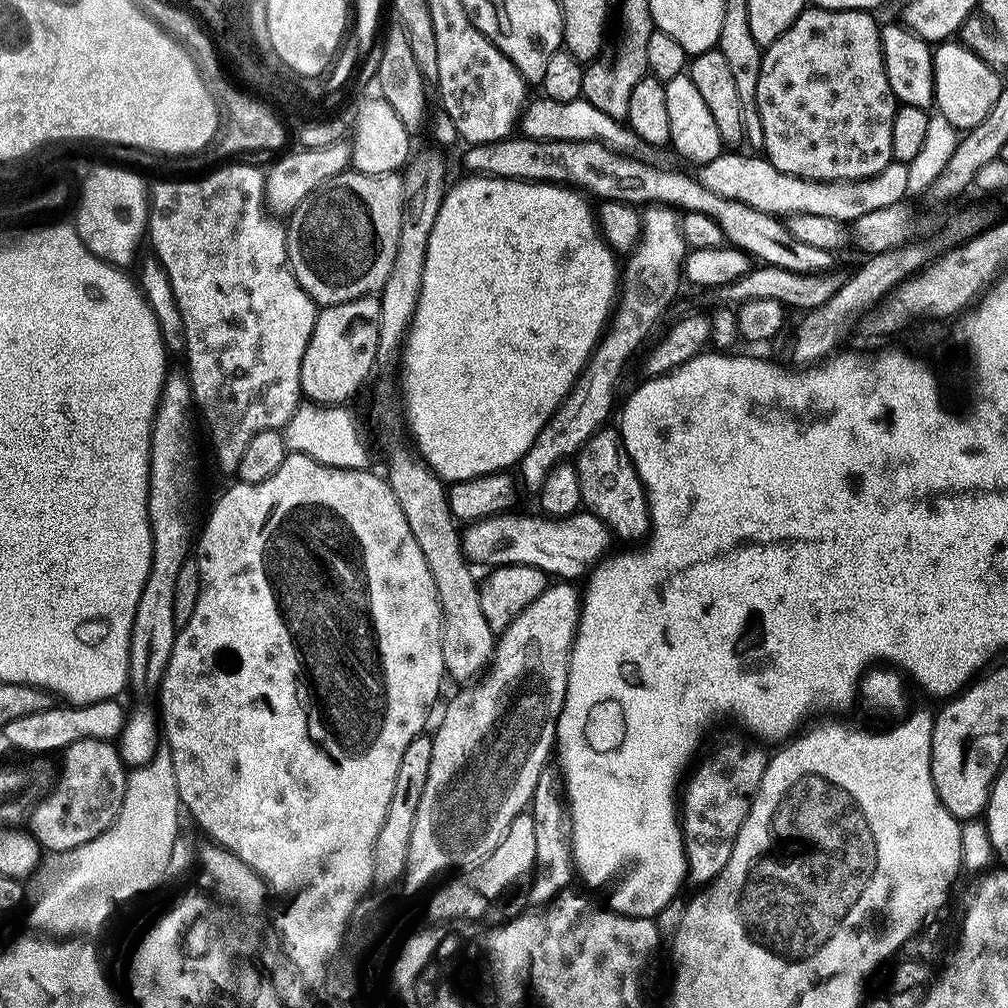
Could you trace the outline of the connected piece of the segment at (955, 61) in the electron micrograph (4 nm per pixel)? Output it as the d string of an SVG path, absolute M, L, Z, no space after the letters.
M945 42L935 49L934 78L936 79L935 107L939 115L950 122L961 133L967 134L978 127L994 110L1000 92L1006 84L1001 73L993 72L986 62L978 58L960 42Z

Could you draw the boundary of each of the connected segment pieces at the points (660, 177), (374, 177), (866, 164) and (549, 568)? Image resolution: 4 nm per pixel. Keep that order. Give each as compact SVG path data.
M513 138L497 144L478 144L467 151L467 171L477 176L492 176L496 180L524 180L527 184L558 184L579 190L589 197L597 196L600 202L613 200L633 206L663 206L684 214L704 214L721 227L725 241L731 247L749 257L757 256L761 265L797 272L803 276L828 274L835 269L832 267L837 257L833 253L800 242L783 219L758 212L742 202L722 198L714 194L714 190L706 190L706 186L702 186L695 175L687 176L684 172L667 172L664 168L655 168L647 164L647 159L624 156L605 144Z
M355 170L330 178L330 182L310 194L310 198L300 200L298 210L290 217L288 262L302 290L310 294L317 306L321 309L342 306L384 291L386 278L390 278L390 270L394 270L394 258L398 258L398 238L402 238L405 203L404 178L400 172L362 174Z
M815 6L809 7L764 52L762 62L762 74L758 78L758 114L762 114L762 134L764 135L763 155L782 174L790 174L794 178L803 180L819 180L826 184L837 182L847 182L849 184L859 184L862 180L873 180L886 166L894 163L892 151L894 150L894 122L898 111L898 101L894 90L890 86L890 78L886 74L886 58L884 57L884 47L882 46L882 28L876 25L877 17L870 12L835 12Z
M587 510L564 519L545 518L540 514L512 515L493 516L491 520L479 520L463 529L462 549L469 565L492 564L509 568L512 564L525 564L564 582L580 582L609 555L608 547L614 541L608 525Z

